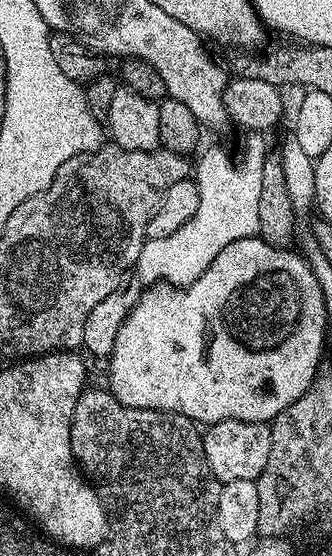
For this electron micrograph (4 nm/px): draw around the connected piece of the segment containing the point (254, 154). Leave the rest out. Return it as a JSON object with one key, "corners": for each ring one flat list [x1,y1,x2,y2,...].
{"corners":[[247,133,242,136,243,156,239,163,231,160,231,155,223,147,211,147,193,167,193,178,197,185,199,201,197,213,169,237,147,239,143,244,139,259,134,265,134,274,139,274,143,285,170,283,180,289,188,287,233,241,253,239,259,234,259,214,257,204,261,194,261,169,263,158,268,155,269,147,262,134]]}

